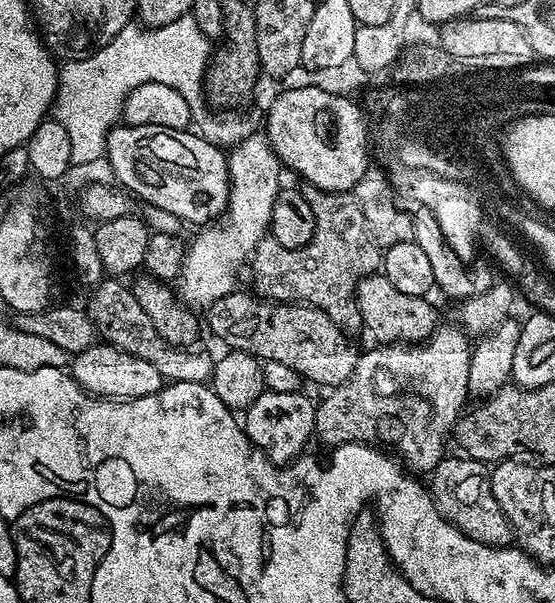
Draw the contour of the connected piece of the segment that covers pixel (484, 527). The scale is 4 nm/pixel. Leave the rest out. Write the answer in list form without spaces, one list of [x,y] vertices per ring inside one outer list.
[[[464,454],[446,455],[437,463],[431,473],[431,491],[437,509],[467,538],[475,538],[475,542],[483,542],[487,546],[507,548],[514,543],[513,527],[505,517],[505,511],[495,502],[495,494],[489,481],[490,469],[482,461],[470,460]]]

